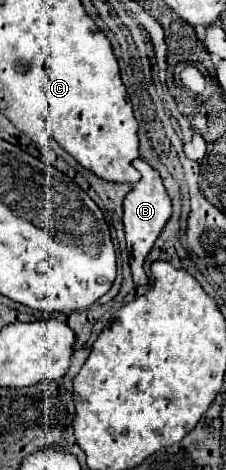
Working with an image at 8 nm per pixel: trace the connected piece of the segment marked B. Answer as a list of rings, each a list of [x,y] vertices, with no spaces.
[[[135,159],[133,167],[141,173],[141,181],[133,187],[133,191],[125,197],[125,203],[123,203],[123,209],[125,209],[125,215],[123,215],[123,225],[125,225],[125,237],[127,237],[127,243],[131,247],[131,271],[133,271],[133,281],[135,285],[147,285],[149,283],[149,277],[143,269],[143,263],[153,247],[153,243],[157,241],[157,237],[161,235],[165,223],[169,221],[171,213],[173,213],[173,207],[171,207],[171,197],[167,193],[167,189],[163,187],[163,181],[159,177],[159,171],[155,171],[147,161],[143,159]]]

